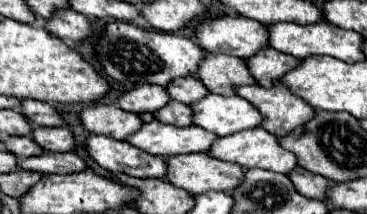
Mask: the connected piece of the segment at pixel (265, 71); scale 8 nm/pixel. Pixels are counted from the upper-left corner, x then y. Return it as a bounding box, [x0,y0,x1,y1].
[247,47,301,87]

